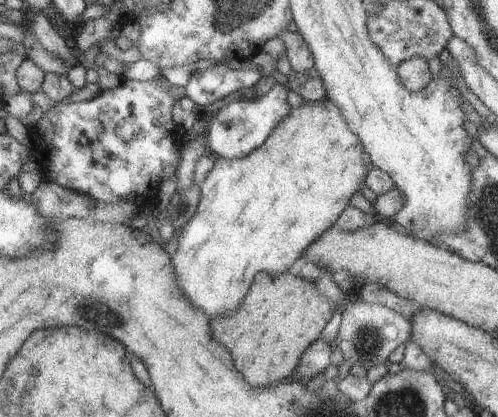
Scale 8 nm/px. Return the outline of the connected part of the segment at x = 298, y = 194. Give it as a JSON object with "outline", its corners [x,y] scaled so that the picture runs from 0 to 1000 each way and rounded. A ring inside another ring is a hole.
{"outline":[[[657,233],[647,242],[612,242],[612,249],[586,259],[580,273],[546,312],[524,350],[508,357],[496,374],[482,381],[454,381],[430,374],[430,400],[420,410],[416,427],[400,441],[404,475],[384,528],[355,554],[357,571],[349,571],[351,588],[341,602],[345,609],[345,631],[349,638],[351,662],[359,686],[365,691],[373,717],[408,746],[422,763],[462,755],[470,743],[482,736],[484,722],[500,700],[512,659],[520,655],[540,655],[558,659],[576,650],[576,645],[629,585],[641,566],[649,561],[655,547],[661,547],[677,532],[681,516],[701,494],[717,458],[727,451],[733,424],[743,410],[729,381],[733,369],[725,333],[701,307],[693,281],[685,273],[683,259]]]}

